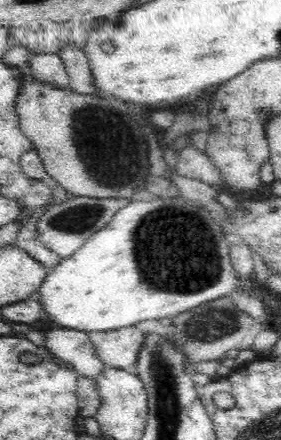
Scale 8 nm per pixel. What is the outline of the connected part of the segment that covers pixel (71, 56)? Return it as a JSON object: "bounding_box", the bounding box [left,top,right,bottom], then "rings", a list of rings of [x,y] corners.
{"bounding_box":[58,44,95,95],"rings":[[[67,44],[58,54],[68,75],[69,90],[77,94],[95,95],[95,81],[91,77],[91,68],[82,50],[73,44]]]}

